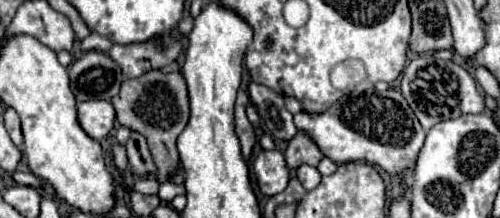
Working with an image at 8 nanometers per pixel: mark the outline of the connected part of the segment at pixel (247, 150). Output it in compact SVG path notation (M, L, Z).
M241 89L237 95L237 105L235 105L235 133L241 141L241 153L245 157L245 161L251 157L253 153L253 145L257 141L255 133L253 133L253 125L249 123L247 115L245 115L245 105L249 101L249 95Z

